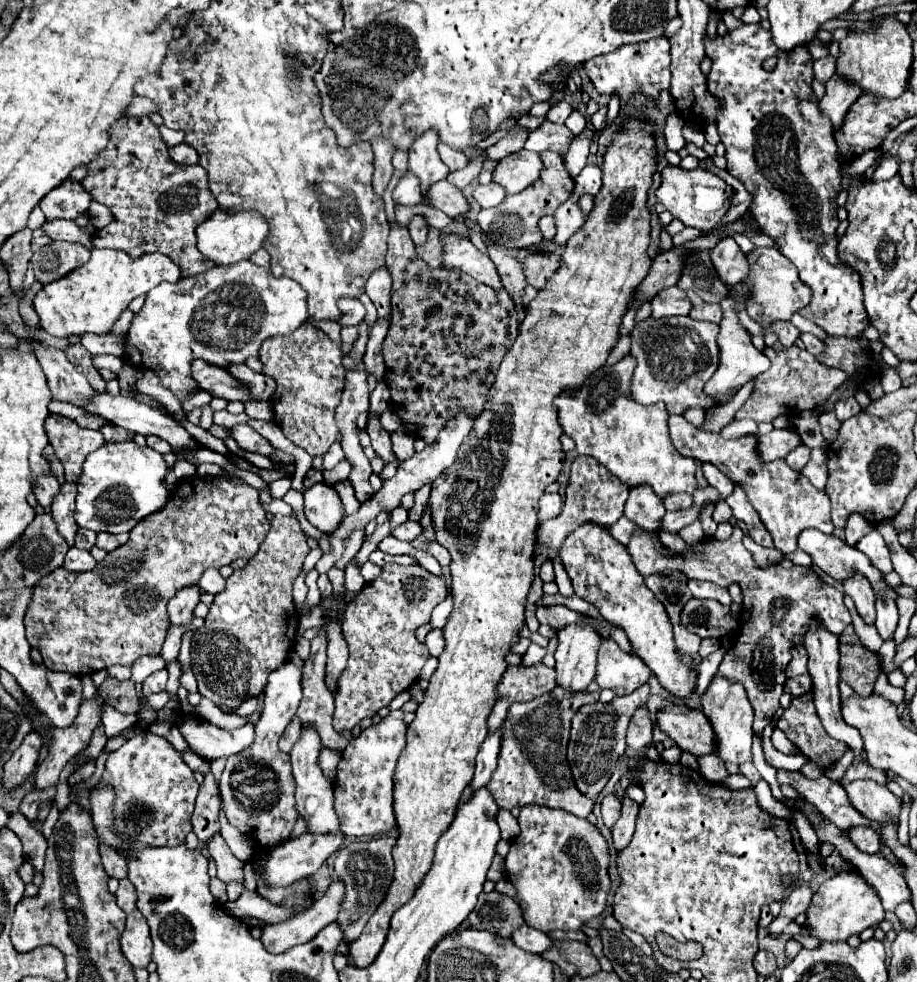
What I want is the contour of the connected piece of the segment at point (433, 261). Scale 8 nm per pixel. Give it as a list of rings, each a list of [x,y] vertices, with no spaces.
[[[429,227],[429,237],[423,247],[417,247],[417,253],[423,261],[429,263],[429,267],[439,267],[439,259],[443,259],[443,247],[441,247],[441,231],[437,227]]]

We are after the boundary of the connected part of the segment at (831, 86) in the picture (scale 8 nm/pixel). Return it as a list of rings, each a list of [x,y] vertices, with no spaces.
[[[833,75],[827,85],[825,85],[825,97],[819,101],[819,109],[823,111],[823,115],[827,115],[833,123],[833,127],[837,129],[839,125],[843,125],[843,119],[849,111],[849,107],[859,99],[861,91],[857,85],[847,85],[843,83],[843,79],[839,79],[837,75]]]

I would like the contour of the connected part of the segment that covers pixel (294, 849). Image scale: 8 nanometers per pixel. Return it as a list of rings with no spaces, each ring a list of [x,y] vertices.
[[[303,833],[297,839],[289,839],[287,843],[281,843],[267,857],[265,869],[261,871],[263,883],[267,883],[269,887],[289,887],[291,883],[295,883],[299,879],[311,877],[329,859],[329,855],[343,843],[343,839],[345,839],[343,833],[333,833],[333,835],[311,835],[311,833]]]

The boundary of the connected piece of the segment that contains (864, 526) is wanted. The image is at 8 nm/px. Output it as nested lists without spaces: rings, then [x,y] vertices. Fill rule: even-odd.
[[[859,513],[849,515],[849,517],[847,517],[847,523],[845,523],[845,541],[847,541],[847,545],[855,547],[855,543],[857,543],[863,535],[867,535],[871,529],[873,529],[873,525],[867,523],[867,521],[863,519],[863,515],[859,515]]]

